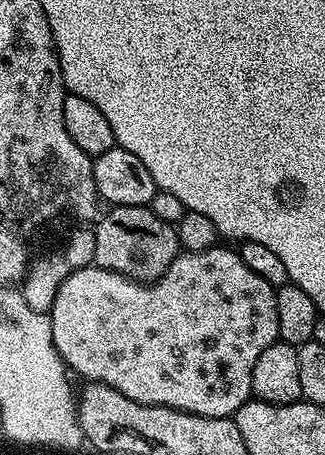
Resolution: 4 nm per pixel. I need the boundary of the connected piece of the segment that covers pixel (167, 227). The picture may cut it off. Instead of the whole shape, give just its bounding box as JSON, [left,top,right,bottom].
[93,206,181,284]

